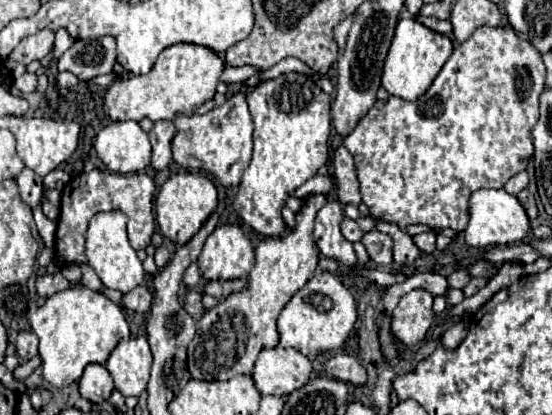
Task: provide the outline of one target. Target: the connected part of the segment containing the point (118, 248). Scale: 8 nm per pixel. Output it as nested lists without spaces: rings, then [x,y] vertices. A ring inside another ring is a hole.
[[[99,212],[91,218],[89,222],[89,230],[87,230],[87,264],[95,270],[95,274],[99,276],[99,280],[111,288],[111,290],[119,290],[119,292],[129,292],[135,286],[141,286],[145,280],[145,270],[141,260],[137,258],[135,250],[131,248],[129,240],[127,240],[127,232],[125,232],[125,224],[127,224],[127,216],[123,216],[121,212]]]

